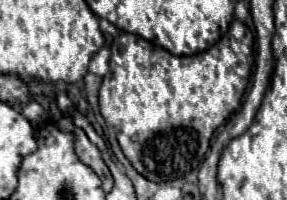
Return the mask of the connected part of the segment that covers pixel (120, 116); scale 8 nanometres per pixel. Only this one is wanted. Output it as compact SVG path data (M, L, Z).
M235 19L216 46L194 56L174 56L136 34L120 32L110 50L110 72L100 86L100 114L114 128L124 156L152 182L190 174L204 160L214 130L240 108L253 70L253 32Z

